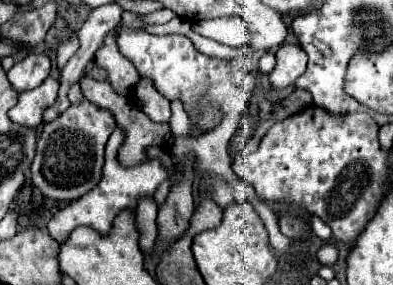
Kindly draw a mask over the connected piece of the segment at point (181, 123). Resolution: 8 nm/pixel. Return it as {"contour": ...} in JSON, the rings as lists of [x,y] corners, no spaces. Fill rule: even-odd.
{"contour":[[[171,101],[171,133],[173,137],[191,137],[191,123],[189,123],[189,117],[187,113],[183,111],[183,105],[181,101]]]}

